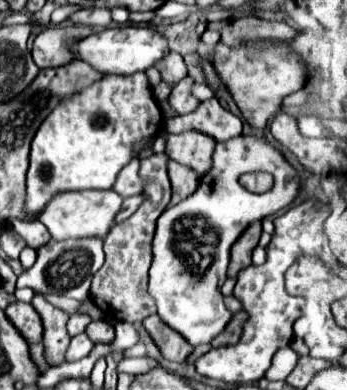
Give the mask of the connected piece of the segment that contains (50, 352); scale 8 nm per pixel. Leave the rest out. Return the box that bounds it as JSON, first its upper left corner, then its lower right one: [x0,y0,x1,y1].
[31,296,71,366]

